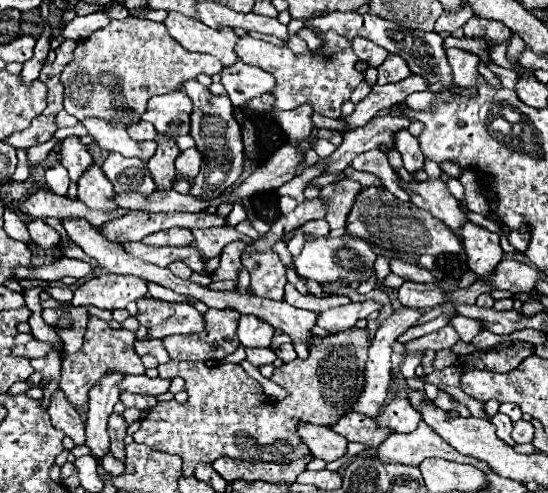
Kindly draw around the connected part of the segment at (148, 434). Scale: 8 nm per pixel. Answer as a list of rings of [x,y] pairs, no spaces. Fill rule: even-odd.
[[[353,327],[349,331],[321,337],[309,345],[309,359],[283,363],[271,377],[271,381],[291,391],[283,401],[267,399],[261,385],[251,379],[241,365],[223,363],[209,367],[191,361],[169,361],[159,365],[157,369],[161,378],[179,376],[185,379],[189,399],[187,403],[169,401],[153,407],[141,421],[139,431],[133,433],[133,439],[155,451],[181,455],[183,477],[195,475],[199,463],[211,465],[217,457],[273,463],[301,459],[307,455],[307,447],[297,437],[295,421],[333,425],[341,415],[351,411],[365,383],[363,371],[369,343],[369,329]]]

